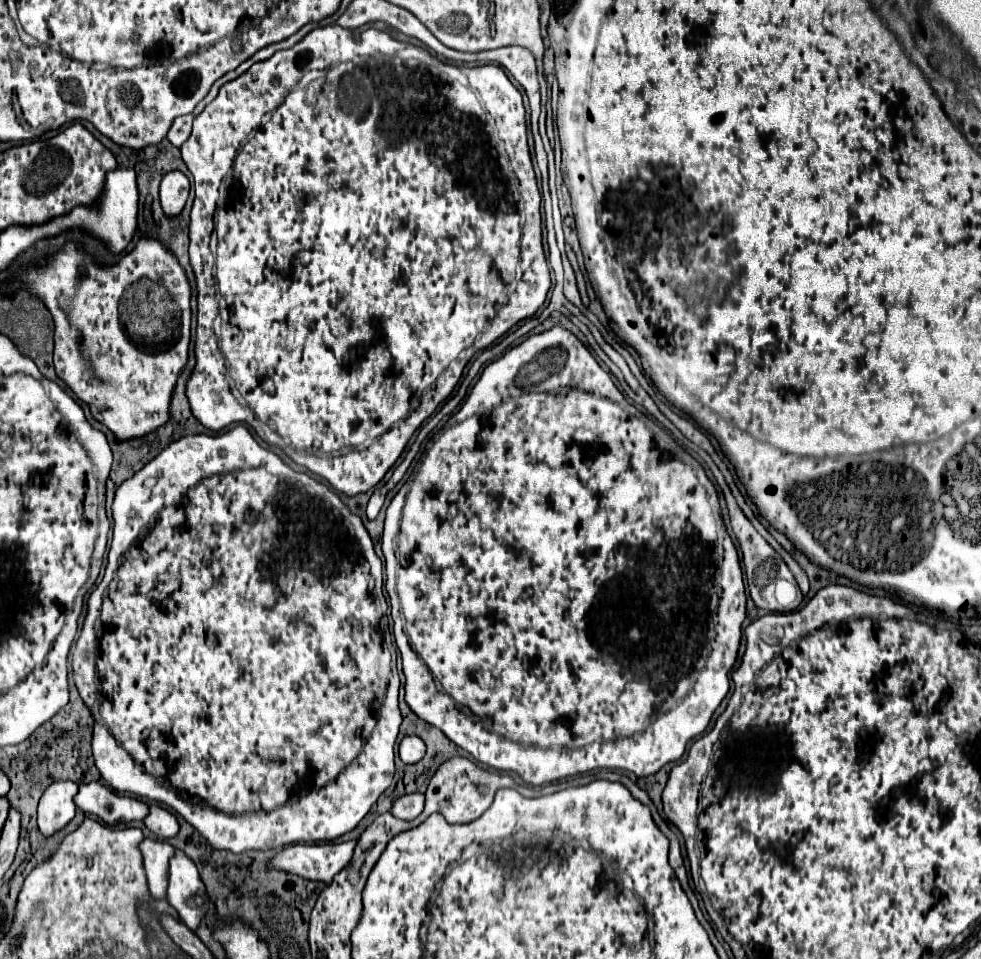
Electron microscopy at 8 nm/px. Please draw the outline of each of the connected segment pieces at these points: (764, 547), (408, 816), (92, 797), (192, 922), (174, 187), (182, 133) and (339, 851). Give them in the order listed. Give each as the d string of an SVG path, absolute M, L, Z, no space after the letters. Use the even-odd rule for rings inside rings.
M707 458L707 460L703 460L703 462L705 462L705 464L709 466L709 470L713 472L715 480L717 480L717 484L719 484L723 496L725 496L727 510L729 510L729 520L731 520L731 528L733 528L733 534L735 534L735 538L739 540L739 548L741 548L741 552L743 552L745 576L747 576L749 594L751 594L755 606L757 606L757 608L763 608L763 610L771 610L771 612L791 612L791 610L795 610L795 608L801 604L801 600L803 600L801 592L797 592L795 602L791 602L789 606L781 606L781 604L777 602L777 598L775 598L775 584L777 584L777 580L787 580L787 582L795 584L795 578L791 576L787 564L785 564L783 558L781 558L781 556L779 556L779 554L777 554L777 552L767 544L767 540L765 540L765 538L763 538L763 536L753 528L753 524L745 518L745 514L743 514L741 508L737 506L737 502L735 502L735 498L733 498L733 494L731 494L731 490L729 490L729 486L727 486L723 474L721 474L719 468L715 466L715 462L713 462L711 458ZM709 462L711 462L711 464L709 464Z
M405 794L403 798L399 798L393 808L391 808L391 814L401 818L401 820L413 820L417 818L421 812L423 812L423 806L425 806L425 796L423 794Z
M99 782L81 784L75 796L79 810L99 816L107 824L143 820L149 814L149 806L139 798L117 794Z
M177 850L169 864L167 902L179 912L181 920L191 930L197 930L203 916L207 914L209 896L205 884L201 882L195 864L181 850Z
M169 172L161 180L161 208L167 216L177 216L189 196L189 180L181 172Z
M189 116L177 118L177 120L173 122L169 134L167 134L169 142L175 144L175 146L181 146L181 144L189 138L189 134L191 134L191 122L193 122L193 118L189 118Z
M355 840L341 844L295 844L281 850L273 860L275 868L297 874L307 880L329 884L333 876L351 862Z

